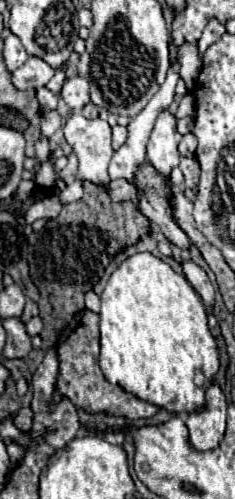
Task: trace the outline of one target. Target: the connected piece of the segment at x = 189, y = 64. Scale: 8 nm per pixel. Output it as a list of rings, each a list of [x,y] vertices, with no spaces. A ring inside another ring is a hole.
[[[184,42],[176,54],[178,54],[178,74],[186,82],[188,92],[192,92],[194,84],[198,80],[198,72],[202,68],[198,44],[196,42]]]

